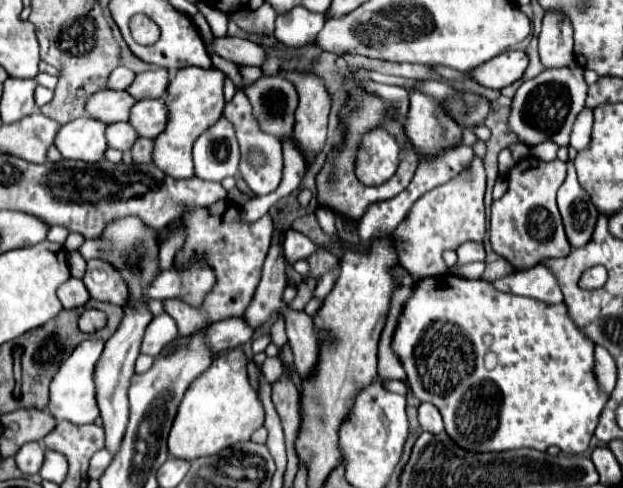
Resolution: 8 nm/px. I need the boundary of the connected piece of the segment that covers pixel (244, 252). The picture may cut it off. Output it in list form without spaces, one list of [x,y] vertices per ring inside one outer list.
[[[228,200],[216,202],[206,210],[194,210],[182,216],[182,220],[186,220],[188,226],[188,238],[184,248],[176,254],[176,264],[202,256],[214,268],[216,284],[206,296],[204,306],[200,310],[194,310],[178,300],[164,301],[164,309],[176,320],[180,336],[188,336],[194,330],[224,318],[242,316],[254,296],[254,290],[260,282],[262,264],[266,260],[272,240],[272,218],[270,214],[266,214],[256,224],[242,224],[238,218],[240,218],[240,208]]]

